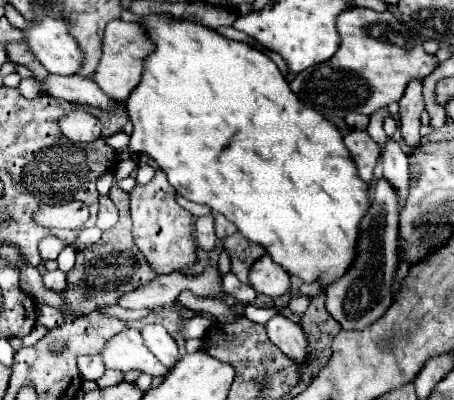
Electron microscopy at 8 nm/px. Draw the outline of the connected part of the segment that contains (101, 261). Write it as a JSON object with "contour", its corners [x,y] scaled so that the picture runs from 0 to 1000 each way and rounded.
{"contour":[[[256,460],[247,465],[242,480],[247,480],[242,495],[264,530],[264,550],[256,555],[256,565],[247,565],[242,575],[233,575],[225,585],[216,610],[194,620],[198,650],[167,650],[163,670],[150,680],[150,720],[137,730],[141,745],[150,750],[150,770],[172,790],[189,790],[233,760],[256,760],[256,750],[269,735],[291,730],[291,725],[326,710],[335,695],[344,695],[344,685],[335,685],[335,670],[326,665],[326,655],[317,655],[317,640],[308,635],[304,615],[295,610],[295,595],[286,580],[291,545],[286,545],[282,480],[264,480]]]}

